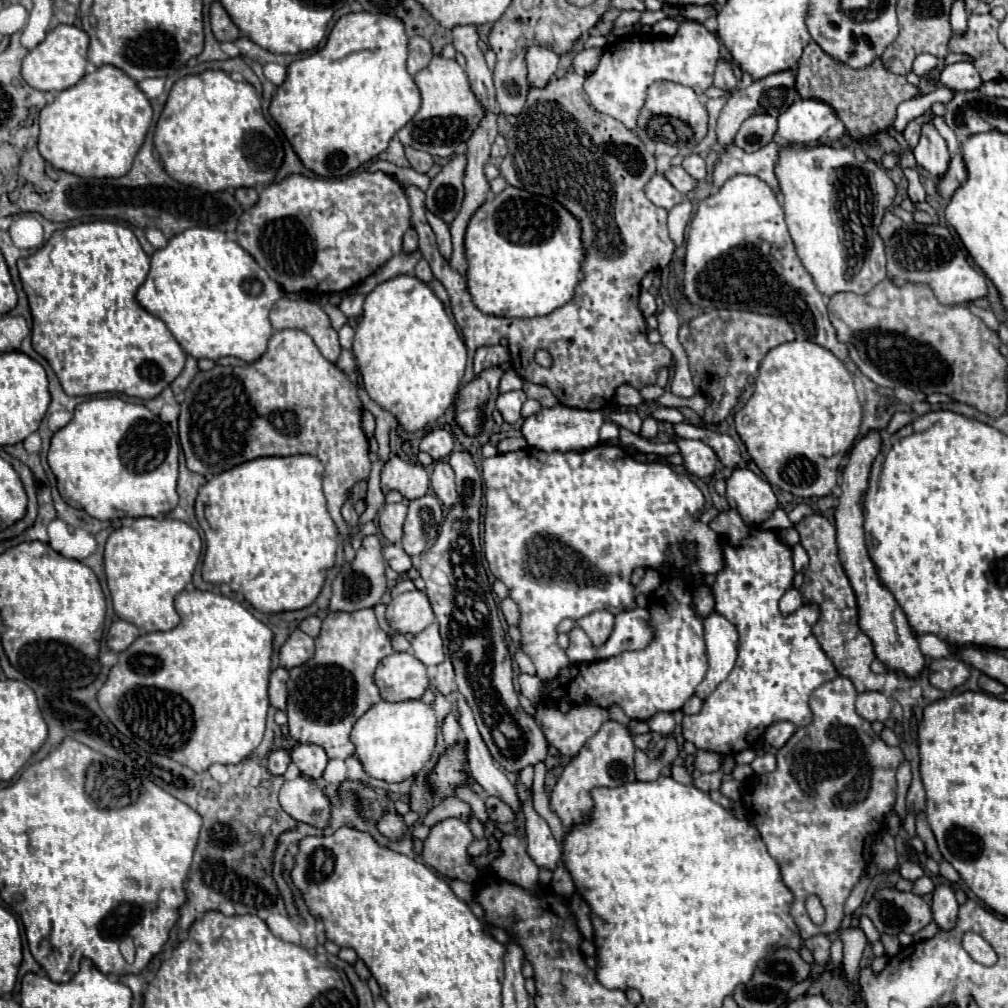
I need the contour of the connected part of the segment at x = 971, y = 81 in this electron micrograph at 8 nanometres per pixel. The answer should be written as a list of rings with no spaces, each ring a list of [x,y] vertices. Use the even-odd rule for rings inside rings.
[[[958,62],[958,64],[946,66],[940,80],[942,80],[942,84],[946,84],[946,86],[958,90],[958,92],[978,90],[980,84],[982,84],[982,78],[980,78],[978,70],[968,62]]]

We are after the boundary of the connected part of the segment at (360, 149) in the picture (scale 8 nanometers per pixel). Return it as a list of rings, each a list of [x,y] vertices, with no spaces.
[[[352,12],[334,24],[322,50],[298,58],[288,66],[286,80],[278,86],[268,112],[308,170],[322,178],[342,178],[388,148],[392,136],[404,128],[420,108],[420,92],[406,70],[406,56],[408,36],[398,18]]]

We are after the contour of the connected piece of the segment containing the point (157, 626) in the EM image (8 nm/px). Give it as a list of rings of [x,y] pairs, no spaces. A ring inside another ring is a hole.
[[[136,518],[130,528],[114,530],[104,546],[104,570],[108,580],[108,590],[112,596],[112,606],[118,618],[132,622],[142,632],[156,632],[156,630],[172,630],[180,616],[174,610],[174,596],[186,588],[192,580],[194,568],[198,564],[202,550],[202,540],[194,528],[180,520],[170,518]]]

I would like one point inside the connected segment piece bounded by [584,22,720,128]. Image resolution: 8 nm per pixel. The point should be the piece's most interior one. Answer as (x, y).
(618, 86)

